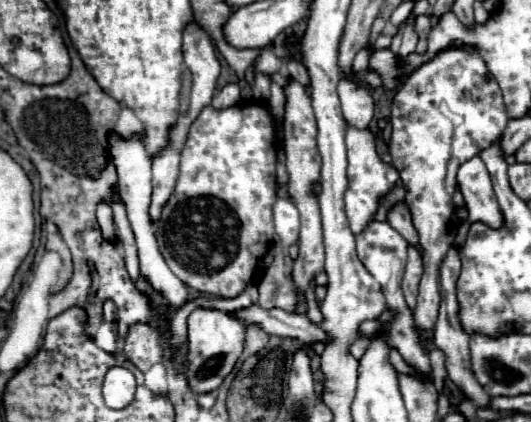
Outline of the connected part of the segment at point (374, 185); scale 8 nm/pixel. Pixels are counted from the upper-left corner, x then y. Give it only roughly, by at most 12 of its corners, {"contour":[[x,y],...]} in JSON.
{"contour":[[346,125],[346,217],[360,235],[400,179],[370,129]]}

